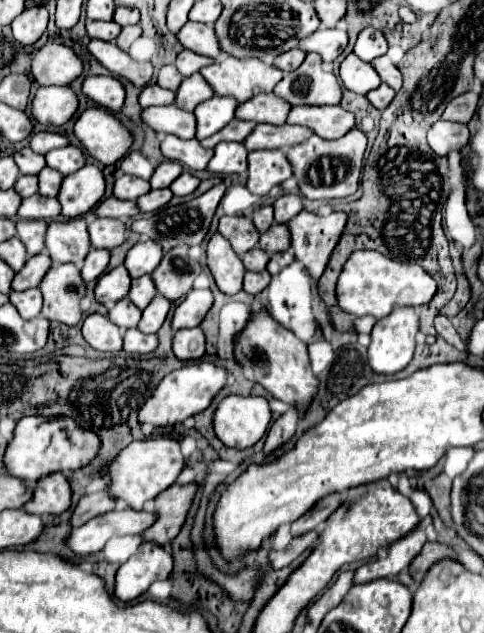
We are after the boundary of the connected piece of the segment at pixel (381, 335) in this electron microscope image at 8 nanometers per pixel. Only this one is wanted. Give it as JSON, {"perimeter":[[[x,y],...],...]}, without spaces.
{"perimeter":[[[398,307],[388,317],[376,321],[368,347],[370,367],[384,375],[402,371],[414,355],[416,333],[418,313],[414,307]]]}

